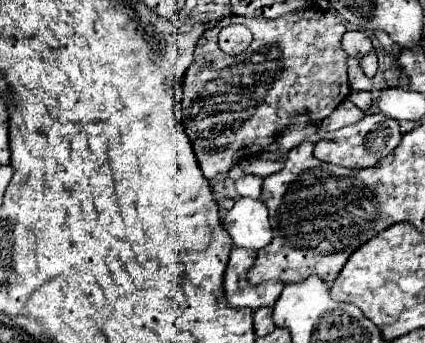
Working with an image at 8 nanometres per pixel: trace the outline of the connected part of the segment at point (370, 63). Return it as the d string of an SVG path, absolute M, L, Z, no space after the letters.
M375 52L365 54L365 56L361 58L361 68L363 68L363 72L365 72L369 78L373 78L375 72L377 72L377 54L375 54Z

